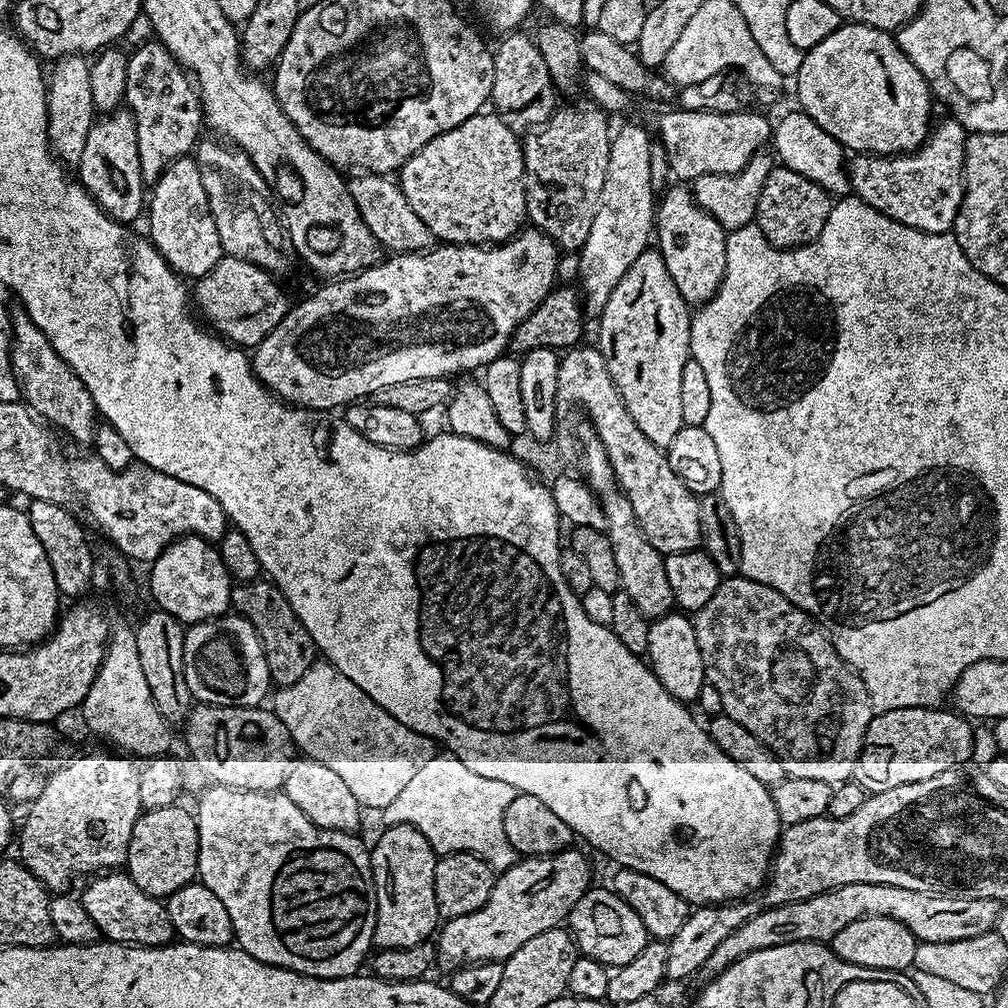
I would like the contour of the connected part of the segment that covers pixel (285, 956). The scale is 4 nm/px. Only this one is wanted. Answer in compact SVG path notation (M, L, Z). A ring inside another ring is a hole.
M208 786L208 789L201 794L200 805L194 808L194 815L196 826L200 830L200 853L196 863L199 883L214 890L214 894L218 894L218 899L222 901L222 906L226 906L226 914L230 914L235 943L242 951L263 964L285 968L297 972L299 976L313 976L315 980L337 980L343 976L355 976L363 969L360 968L363 964L365 967L374 948L372 935L376 925L376 887L372 885L370 848L367 843L364 845L359 840L359 835L314 826L314 822L310 822L310 818L306 818L306 814L302 814L302 810L298 810L298 806L294 806L294 802L290 802L290 798L286 795L237 792L219 786Z

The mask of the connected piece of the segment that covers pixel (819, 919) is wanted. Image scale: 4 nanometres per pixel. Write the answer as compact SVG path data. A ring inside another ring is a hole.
M847 884L841 888L831 888L829 892L814 898L783 904L780 908L767 907L764 912L757 911L752 919L718 943L702 968L705 973L719 974L746 954L766 950L770 946L811 940L830 942L846 926L856 920L865 920L868 916L889 916L902 922L916 935L917 941L926 944L969 940L986 935L997 927L1001 905L996 903L991 896L973 895L969 898L964 894L919 892L889 884Z

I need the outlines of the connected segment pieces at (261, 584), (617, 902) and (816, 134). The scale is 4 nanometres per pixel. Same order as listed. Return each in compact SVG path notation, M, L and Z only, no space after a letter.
M261 578L248 584L236 584L232 590L231 607L245 616L254 628L266 656L268 679L273 685L285 688L302 678L318 660L318 649L312 636L304 629L304 623L296 616L281 588L271 579Z
M589 887L578 902L569 910L566 917L566 927L572 933L572 940L576 944L576 951L581 957L588 957L603 964L609 970L615 970L634 962L638 954L650 942L646 926L642 926L642 918L618 898L618 894L611 887Z
M793 110L786 113L780 121L777 119L770 144L771 147L776 147L775 155L778 160L780 155L779 163L783 167L802 174L802 178L810 178L810 182L818 182L818 186L825 188L829 194L844 194L849 191L850 172L846 167L846 160L844 164L846 150L806 113Z

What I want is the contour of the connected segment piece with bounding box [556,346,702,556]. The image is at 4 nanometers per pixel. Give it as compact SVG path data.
M584 347L569 348L560 356L560 365L556 375L558 380L557 401L561 405L581 404L588 411L588 416L592 419L591 427L604 444L608 460L612 464L619 491L623 492L625 498L630 502L636 515L636 523L643 530L650 546L657 548L664 556L675 552L697 551L702 544L701 501L684 485L682 478L678 478L678 474L674 474L674 470L670 470L670 462L662 449L654 446L654 442L650 442L650 438L646 438L646 434L642 434L642 430L638 430L634 418L630 418L630 414L626 410L620 391L614 386L614 382L606 370L600 351L595 347Z

